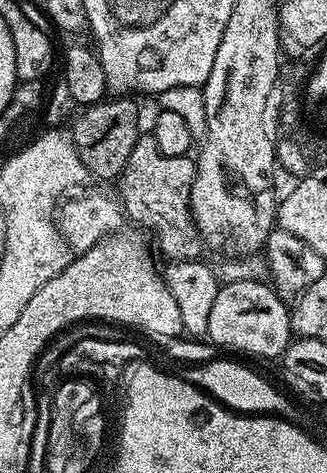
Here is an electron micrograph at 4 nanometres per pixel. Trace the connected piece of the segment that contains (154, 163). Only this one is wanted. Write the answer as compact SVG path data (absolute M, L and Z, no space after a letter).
M144 132L134 144L134 152L130 152L130 160L118 182L125 215L156 237L155 249L160 249L168 262L194 262L206 250L200 229L192 219L190 198L195 175L196 164L191 157L162 156L158 140L154 140L152 133Z

